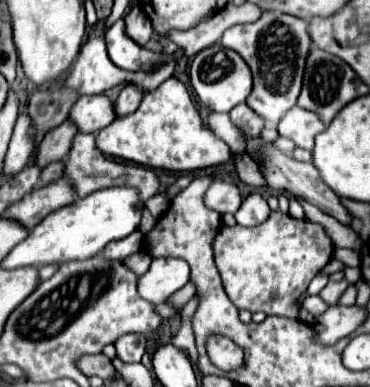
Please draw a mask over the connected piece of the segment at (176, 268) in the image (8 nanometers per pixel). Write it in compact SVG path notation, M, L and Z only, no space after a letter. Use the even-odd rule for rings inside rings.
M152 259L150 269L138 279L138 293L150 303L164 303L190 279L190 267L182 259Z

